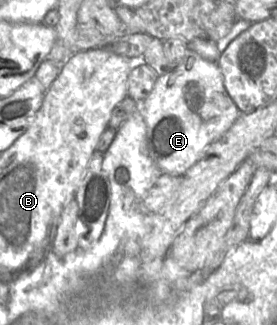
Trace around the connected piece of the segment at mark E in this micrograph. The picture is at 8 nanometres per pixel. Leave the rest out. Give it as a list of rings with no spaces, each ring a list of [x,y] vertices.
[[[188,43],[180,64],[158,76],[152,91],[140,103],[140,110],[147,126],[147,145],[152,161],[162,174],[179,177],[199,161],[207,147],[223,136],[240,116],[240,111],[224,87],[218,63],[203,59]]]

